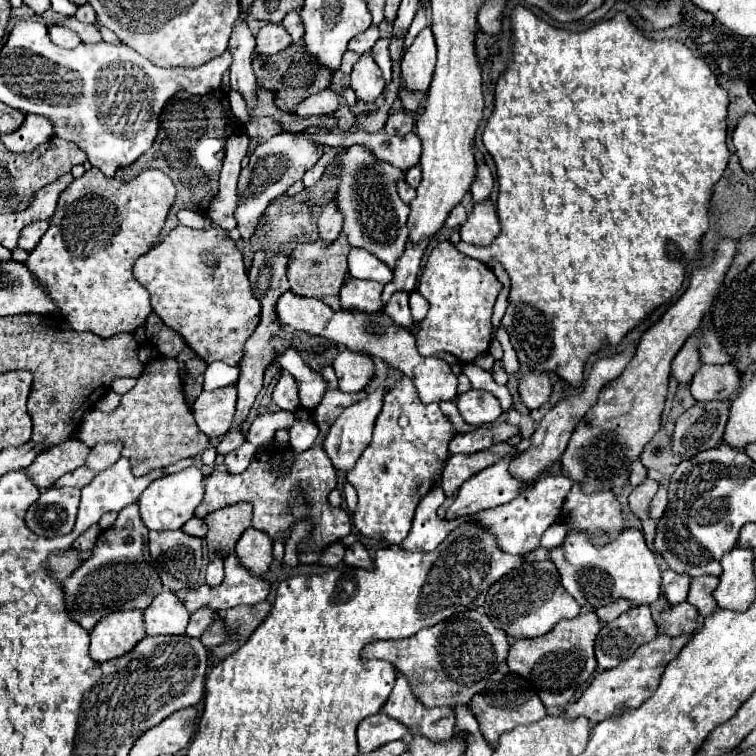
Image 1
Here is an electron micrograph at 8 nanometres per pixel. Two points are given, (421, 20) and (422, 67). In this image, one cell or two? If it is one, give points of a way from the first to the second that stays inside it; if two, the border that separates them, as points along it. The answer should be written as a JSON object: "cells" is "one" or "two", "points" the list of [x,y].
{"cells":"two","points":[[405,49],[412,45],[413,39],[416,38],[422,28],[430,25]]}

